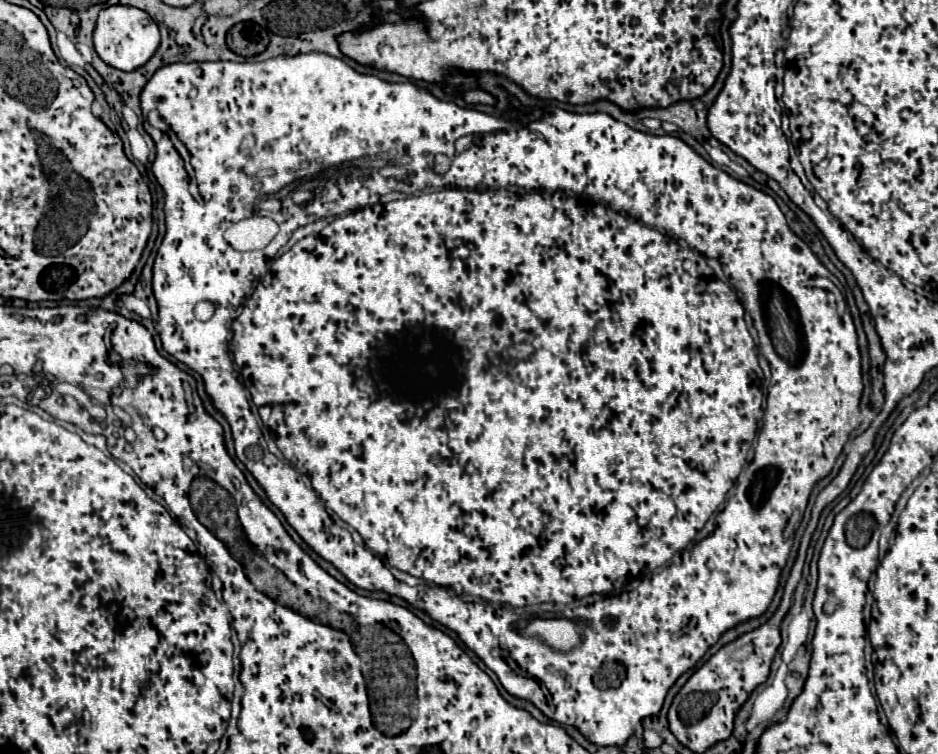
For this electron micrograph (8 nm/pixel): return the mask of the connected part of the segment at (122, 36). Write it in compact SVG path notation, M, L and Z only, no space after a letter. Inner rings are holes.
M108 6L100 10L96 30L94 30L94 48L98 56L120 70L134 70L150 60L160 44L160 32L156 22L148 18L146 10L136 10L134 6Z

